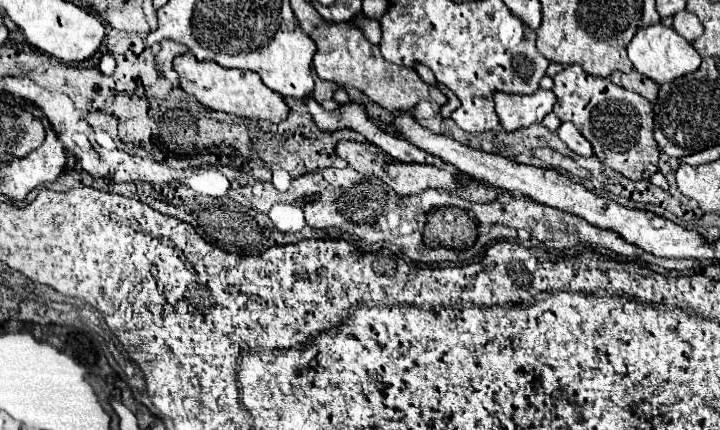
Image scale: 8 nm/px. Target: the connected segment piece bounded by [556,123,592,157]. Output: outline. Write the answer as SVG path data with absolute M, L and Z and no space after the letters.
M562 123L556 133L558 133L558 137L560 137L574 153L578 153L578 155L582 155L582 157L590 157L590 155L592 155L590 143L586 141L586 137L584 137L572 123Z

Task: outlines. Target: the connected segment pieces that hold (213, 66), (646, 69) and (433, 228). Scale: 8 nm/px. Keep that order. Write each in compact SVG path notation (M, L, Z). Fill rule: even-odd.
M190 51L184 55L178 55L174 59L174 71L178 73L180 87L188 93L194 95L204 107L246 117L246 119L264 119L272 123L280 123L288 117L288 105L286 101L262 85L260 77L252 71L242 71L242 69L224 69L218 63L212 61L198 61Z
M662 23L638 29L634 39L628 43L628 59L632 61L632 65L638 73L650 77L658 85L674 81L700 67L698 51L690 43L686 43L686 39L682 39L682 35L678 35L672 27L666 27Z
M440 207L426 215L424 245L426 247L448 247L448 249L470 249L478 237L474 219L460 207Z

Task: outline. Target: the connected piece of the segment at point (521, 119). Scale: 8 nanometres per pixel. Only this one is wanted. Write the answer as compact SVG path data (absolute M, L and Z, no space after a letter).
M538 89L532 95L506 95L496 93L496 113L506 131L516 131L532 123L542 123L542 119L552 111L556 95L552 91Z

